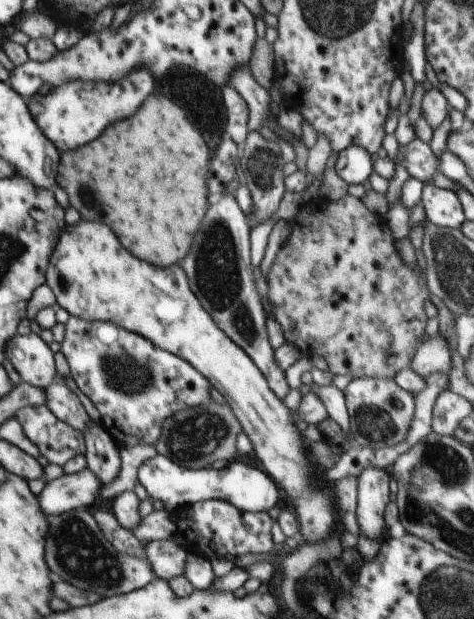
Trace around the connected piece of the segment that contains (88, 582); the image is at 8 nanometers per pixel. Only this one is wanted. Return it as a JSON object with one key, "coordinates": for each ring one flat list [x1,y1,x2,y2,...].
{"coordinates":[[89,509,49,515,49,535,45,539,45,559,49,569,63,581,91,589,103,597,123,595,159,579,148,557,120,552,102,532]]}

